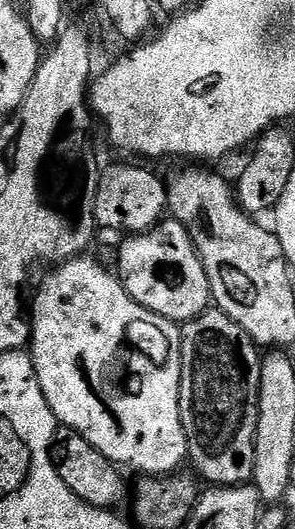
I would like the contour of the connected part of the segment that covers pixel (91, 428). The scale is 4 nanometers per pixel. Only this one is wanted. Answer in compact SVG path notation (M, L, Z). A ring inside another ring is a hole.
M83 253L76 259L67 259L65 263L55 266L46 283L46 288L38 295L38 304L32 307L32 354L36 373L40 381L40 389L44 389L44 397L52 409L55 419L63 427L71 427L76 433L80 433L92 444L104 457L108 457L116 465L123 468L131 467L134 471L142 471L146 477L166 477L177 472L178 467L188 459L186 446L186 434L180 417L180 381L182 380L182 333L179 324L170 319L160 317L144 305L137 303L113 270L105 271L94 259L89 259L89 254Z

